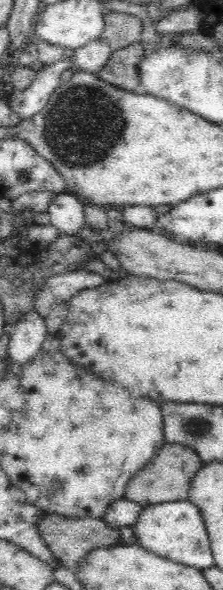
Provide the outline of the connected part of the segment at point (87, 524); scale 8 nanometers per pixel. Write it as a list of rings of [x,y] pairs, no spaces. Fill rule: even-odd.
[[[48,513],[35,526],[37,526],[40,539],[52,552],[53,558],[73,572],[83,557],[87,556],[86,552],[94,548],[108,548],[121,544],[120,529],[109,528],[102,518],[67,518]]]

